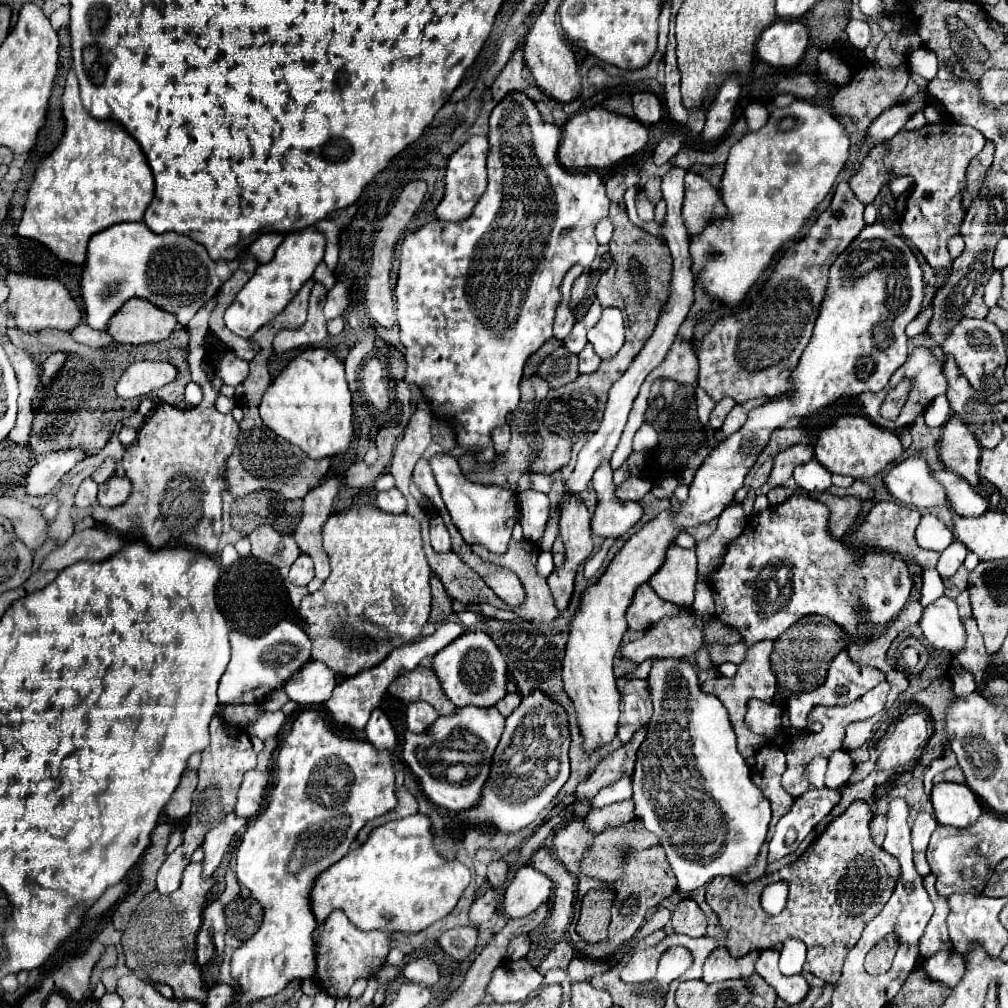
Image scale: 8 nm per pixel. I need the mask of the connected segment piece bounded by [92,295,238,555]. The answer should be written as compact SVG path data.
M215 295L209 299L208 303L196 313L187 325L190 335L187 349L191 379L202 388L202 403L188 411L180 411L180 409L174 409L172 405L160 403L154 409L154 413L146 419L142 429L138 431L136 443L126 447L126 453L122 459L126 477L132 481L132 487L134 487L132 497L128 497L128 501L116 509L104 509L104 507L92 509L92 517L98 523L106 523L108 527L112 527L118 533L134 533L152 549L192 547L192 549L200 549L206 555L214 555L218 549L218 539L222 533L222 493L226 489L224 463L236 447L238 423L234 421L234 417L230 413L224 415L216 409L216 397L220 395L220 391L212 387L210 376L202 369L202 360L206 356L206 352L201 346L201 341L209 332L209 318L212 309L216 306L216 297Z

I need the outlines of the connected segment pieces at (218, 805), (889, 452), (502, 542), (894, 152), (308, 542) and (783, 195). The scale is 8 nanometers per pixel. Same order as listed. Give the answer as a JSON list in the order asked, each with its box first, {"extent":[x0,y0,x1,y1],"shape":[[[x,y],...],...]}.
[{"extent":[156,715,256,895],"shape":[[[218,715],[212,719],[210,723],[210,745],[202,751],[202,763],[198,767],[198,787],[194,791],[194,799],[192,799],[192,811],[188,815],[188,825],[184,831],[184,843],[168,855],[166,863],[160,867],[158,871],[158,879],[156,879],[156,889],[164,895],[176,891],[180,887],[182,881],[182,871],[186,869],[186,865],[192,859],[192,853],[204,843],[204,837],[210,829],[214,829],[228,813],[234,811],[236,805],[236,793],[242,785],[242,777],[246,771],[256,767],[256,753],[252,749],[250,737],[246,733],[246,729],[242,727],[234,727],[228,725],[226,721],[222,721]]]},{"extent":[814,415,902,479],"shape":[[[844,415],[832,427],[824,429],[814,445],[816,459],[830,471],[838,475],[848,475],[852,479],[870,479],[882,473],[890,463],[902,455],[902,443],[896,433],[872,425],[862,415]]]},{"extent":[430,453,518,553],"shape":[[[436,453],[434,457],[430,457],[430,465],[434,469],[434,477],[436,477],[436,483],[440,487],[446,509],[452,517],[452,523],[462,533],[464,541],[468,545],[480,543],[492,553],[504,553],[504,549],[508,549],[508,543],[512,539],[512,527],[518,521],[516,495],[512,491],[502,491],[496,485],[488,487],[488,485],[476,485],[476,483],[468,481],[462,475],[458,461],[452,455]]]},{"extent":[850,123,986,271],"shape":[[[954,123],[924,125],[916,131],[902,129],[892,141],[888,141],[888,145],[878,145],[868,153],[868,157],[862,161],[862,167],[850,179],[852,191],[864,205],[868,205],[880,193],[882,185],[890,183],[894,175],[912,175],[914,191],[908,199],[908,207],[900,223],[902,235],[918,247],[934,271],[952,271],[952,257],[946,245],[948,239],[960,231],[964,219],[962,191],[966,181],[966,167],[970,165],[970,159],[982,151],[984,143],[986,139],[980,131]]]},{"extent":[294,477,338,581],"shape":[[[330,477],[322,485],[312,489],[304,497],[302,517],[300,517],[296,531],[294,531],[296,545],[300,547],[302,553],[312,557],[316,577],[322,581],[330,575],[330,565],[328,565],[328,555],[322,549],[320,531],[322,531],[322,525],[326,523],[326,519],[330,517],[330,507],[332,507],[336,493],[338,493],[338,479],[336,477]]]},{"extent":[690,99,850,307],"shape":[[[796,99],[788,107],[772,111],[768,123],[760,131],[746,133],[740,141],[736,141],[730,149],[720,189],[730,217],[712,221],[700,237],[690,239],[696,283],[702,285],[710,297],[720,299],[730,307],[738,307],[756,279],[768,269],[776,251],[802,229],[814,207],[832,191],[838,173],[848,161],[848,153],[850,131],[832,113],[820,105],[808,103],[806,99]]]}]

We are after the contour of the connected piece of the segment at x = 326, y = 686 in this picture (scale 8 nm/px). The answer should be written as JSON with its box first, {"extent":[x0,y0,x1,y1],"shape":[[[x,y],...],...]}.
{"extent":[284,661,336,705],"shape":[[[308,661],[286,683],[284,691],[290,701],[300,705],[324,703],[336,685],[336,673],[320,661]]]}

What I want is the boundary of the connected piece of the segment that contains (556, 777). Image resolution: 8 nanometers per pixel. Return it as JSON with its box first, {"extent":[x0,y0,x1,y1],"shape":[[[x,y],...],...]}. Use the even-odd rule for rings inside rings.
{"extent":[458,689,570,833],"shape":[[[538,689],[532,691],[506,719],[506,727],[494,751],[492,773],[484,785],[480,805],[476,805],[474,811],[468,809],[458,813],[458,817],[462,821],[468,819],[470,823],[490,823],[502,833],[514,833],[528,827],[568,781],[568,747],[570,731],[564,707],[550,701]]]}

